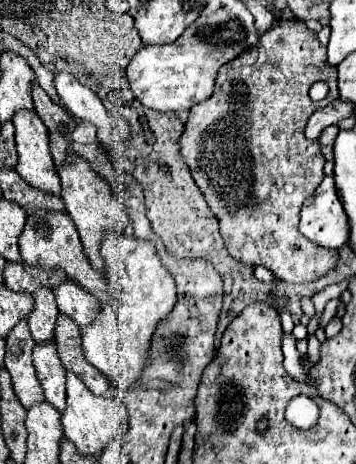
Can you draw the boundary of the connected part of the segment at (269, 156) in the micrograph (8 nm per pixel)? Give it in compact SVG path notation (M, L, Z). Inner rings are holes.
M278 20L278 22L260 38L260 42L258 42L256 48L244 52L244 54L238 56L236 60L232 60L230 64L226 64L224 68L220 68L220 74L218 74L218 78L216 78L214 94L212 94L208 100L196 104L196 106L190 110L190 118L188 118L188 122L186 122L186 130L184 130L184 136L182 136L182 140L180 140L182 158L184 158L186 164L190 166L190 172L192 172L192 176L194 176L194 182L198 184L198 188L202 190L202 194L206 196L208 206L212 208L214 216L220 220L220 234L222 234L222 238L224 238L224 242L226 242L226 248L228 248L230 256L232 256L234 260L238 260L238 262L248 264L248 266L258 266L258 264L262 264L262 266L270 268L280 280L290 282L290 284L306 284L306 282L318 280L320 276L328 274L328 270L332 270L332 268L336 266L336 262L338 262L338 250L320 248L320 246L312 244L308 238L304 238L304 236L300 234L300 230L298 230L300 208L302 208L304 200L310 198L310 196L314 194L314 190L318 188L318 184L322 182L322 178L324 178L324 170L322 170L322 168L324 168L324 162L326 162L324 156L320 154L318 142L316 142L316 140L308 140L308 138L304 136L304 122L308 120L308 116L310 116L314 110L318 110L318 108L330 104L332 100L338 100L338 86L336 86L336 84L338 84L338 82L336 82L336 68L326 66L326 46L322 46L322 44L318 42L316 34L310 32L310 30L304 26L302 20ZM314 82L326 82L326 84L330 86L330 92L328 92L328 96L326 96L322 102L312 102L310 96L308 96L308 90L310 90L310 86L312 86ZM238 208L248 208L250 214L248 214L248 216L230 216L230 210L238 210Z

